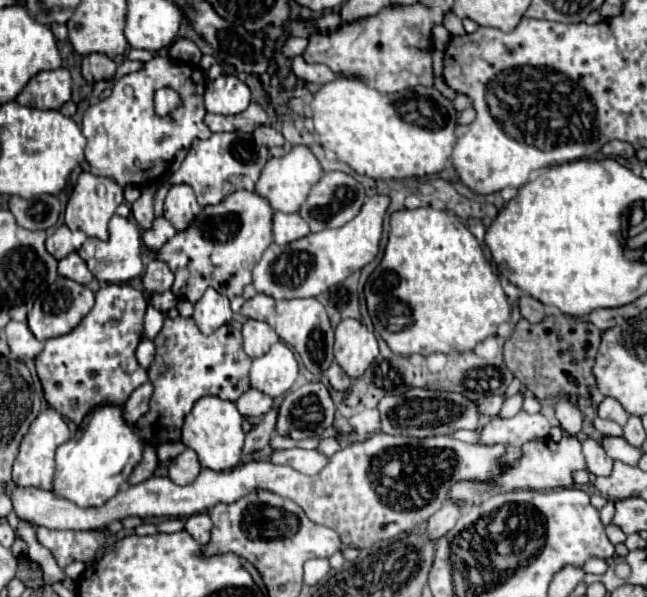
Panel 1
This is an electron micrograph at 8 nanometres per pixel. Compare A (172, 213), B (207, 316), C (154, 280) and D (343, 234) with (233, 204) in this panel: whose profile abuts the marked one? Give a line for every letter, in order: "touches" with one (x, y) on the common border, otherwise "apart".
A: touches (192, 221)
B: touches (215, 290)
C: touches (167, 266)
D: touches (257, 263)

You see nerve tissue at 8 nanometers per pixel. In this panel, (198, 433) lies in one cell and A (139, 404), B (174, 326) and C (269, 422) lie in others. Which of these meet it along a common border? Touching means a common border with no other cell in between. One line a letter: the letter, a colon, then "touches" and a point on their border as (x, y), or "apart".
A: apart
B: touches (196, 402)
C: touches (243, 446)

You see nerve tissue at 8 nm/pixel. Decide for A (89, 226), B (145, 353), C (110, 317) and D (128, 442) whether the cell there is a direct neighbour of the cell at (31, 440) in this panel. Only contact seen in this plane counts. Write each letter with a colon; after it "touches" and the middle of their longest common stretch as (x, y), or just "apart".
A: apart
B: apart
C: touches (55, 410)
D: touches (55, 460)

